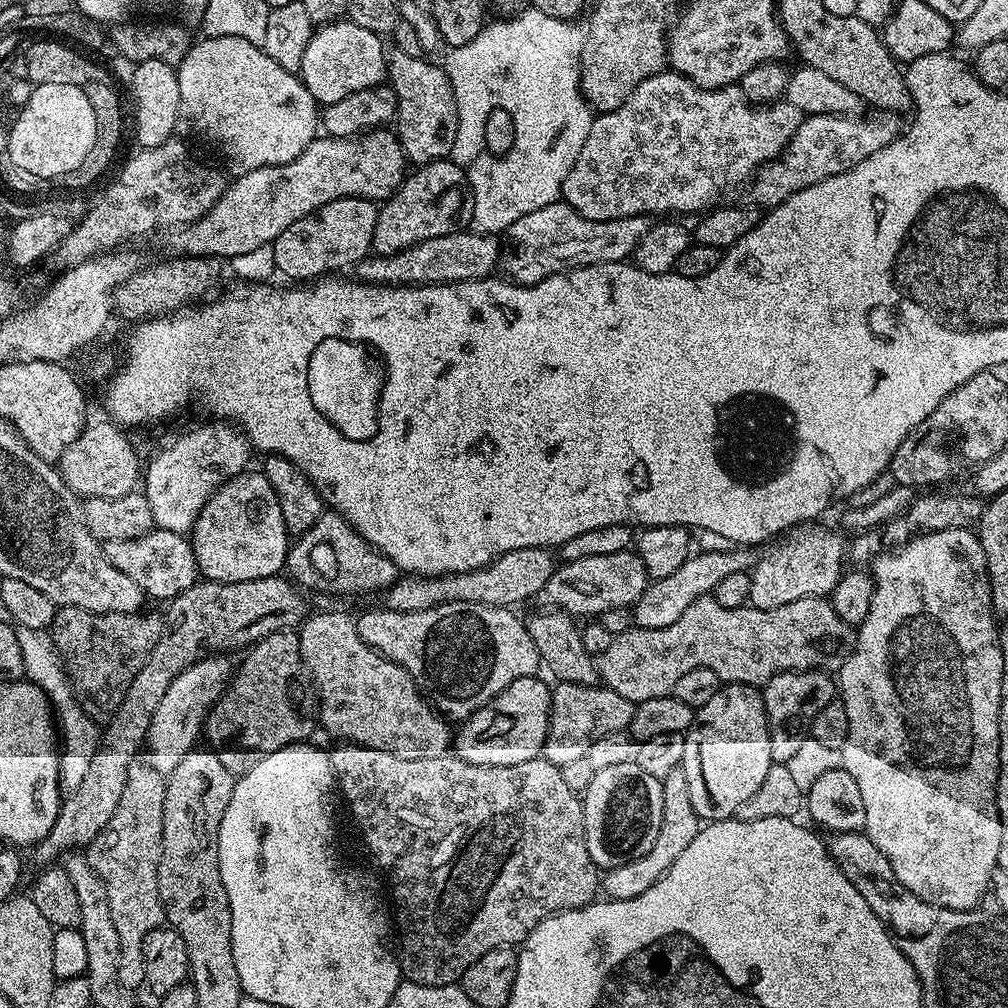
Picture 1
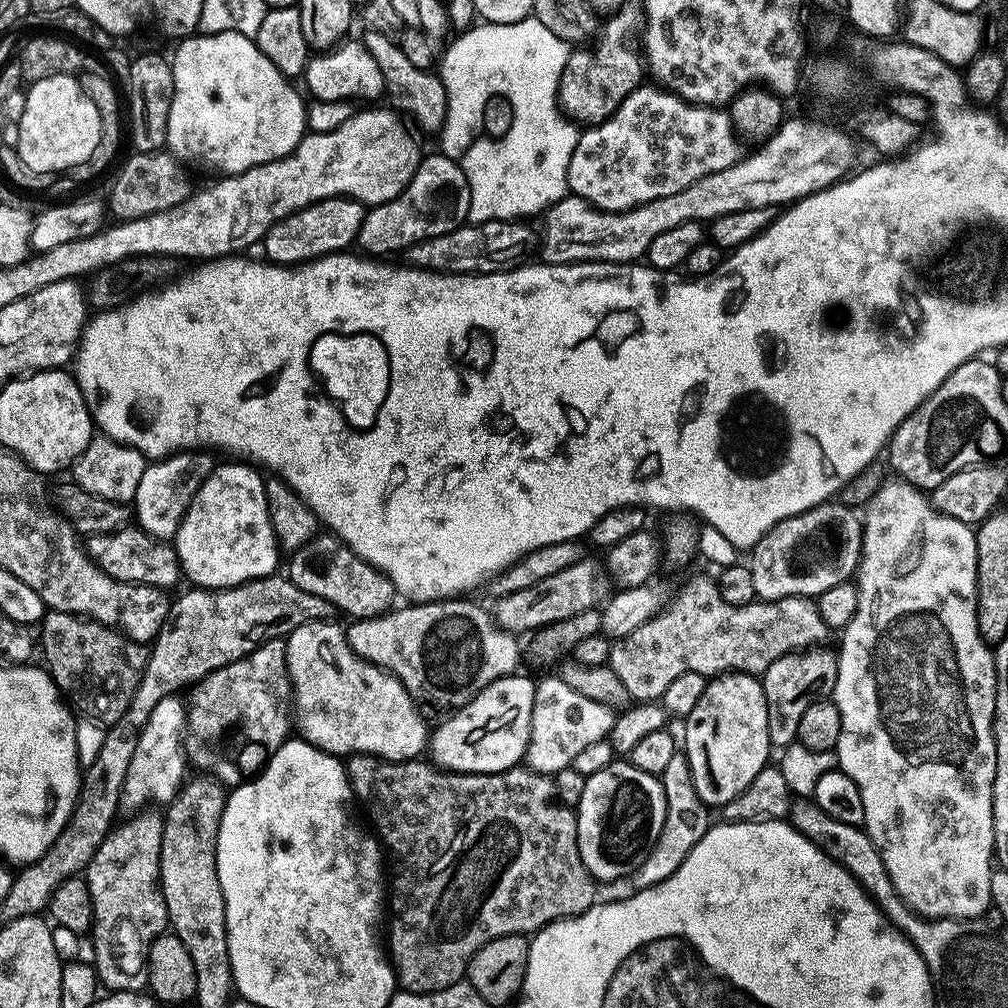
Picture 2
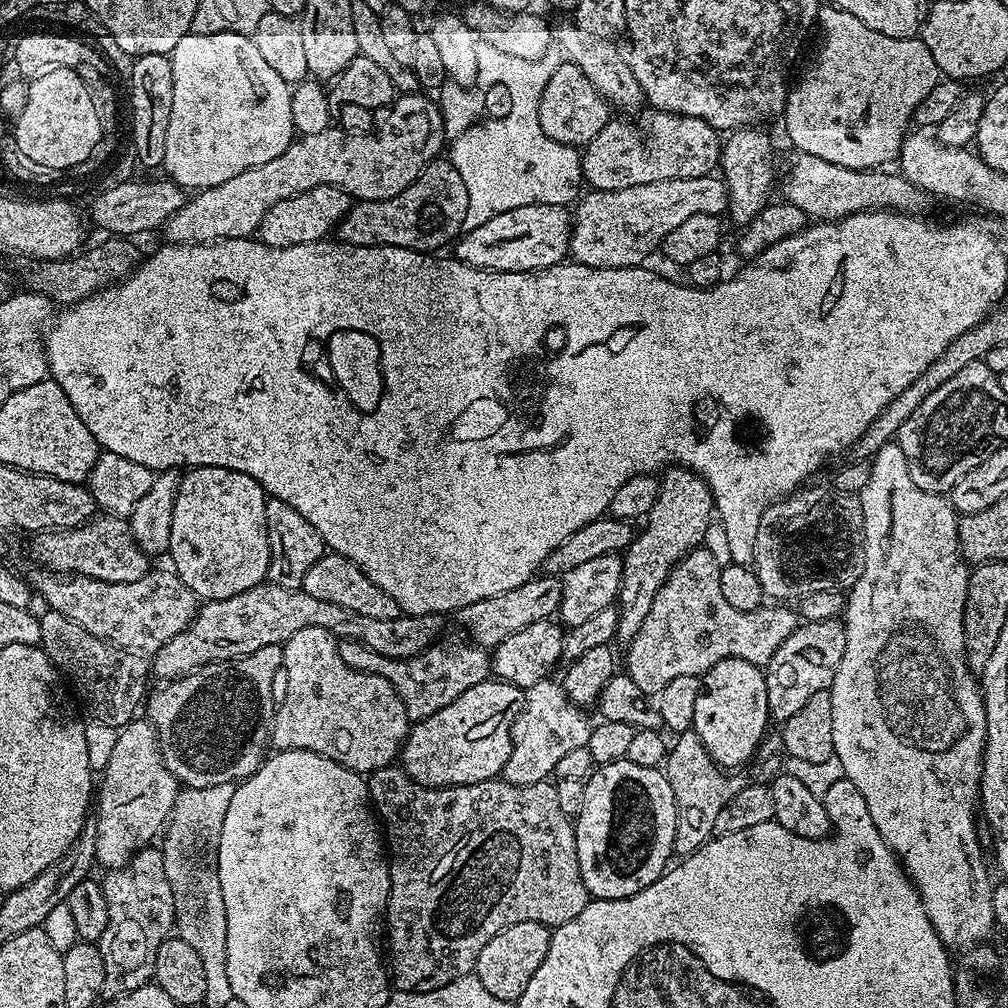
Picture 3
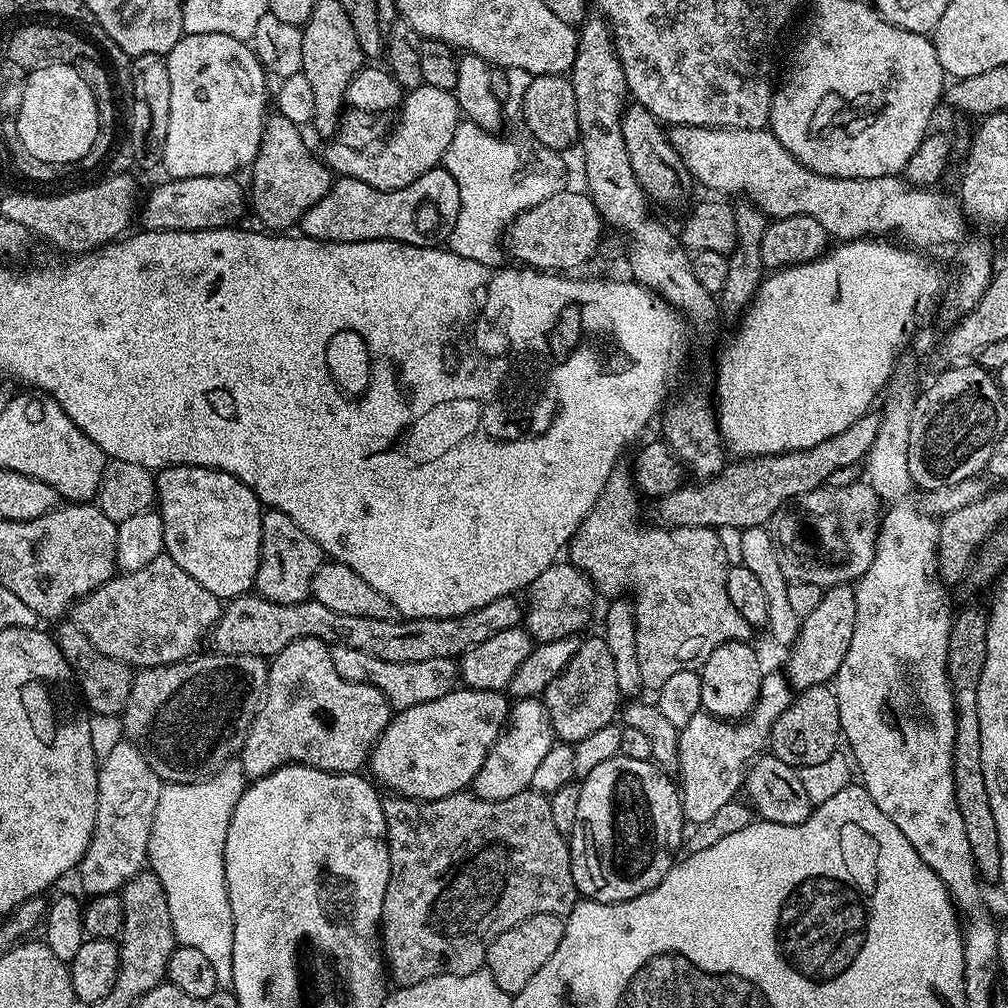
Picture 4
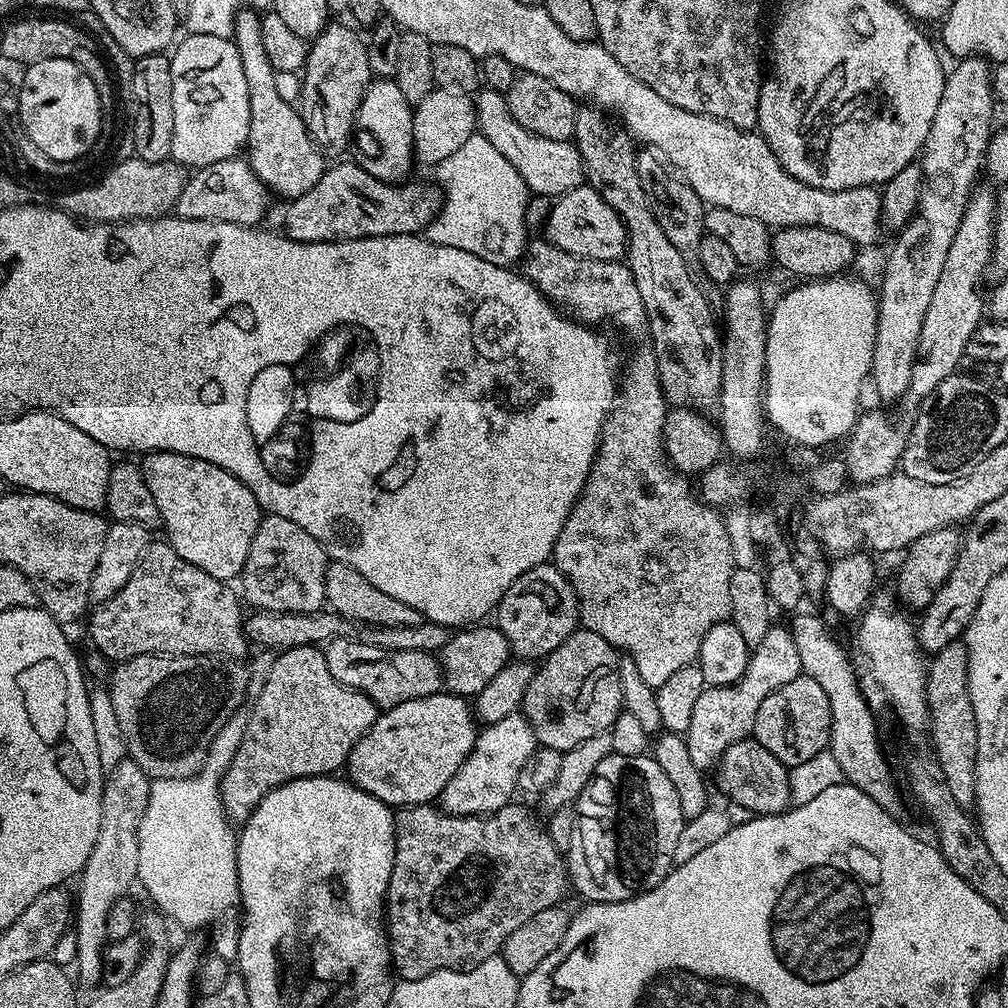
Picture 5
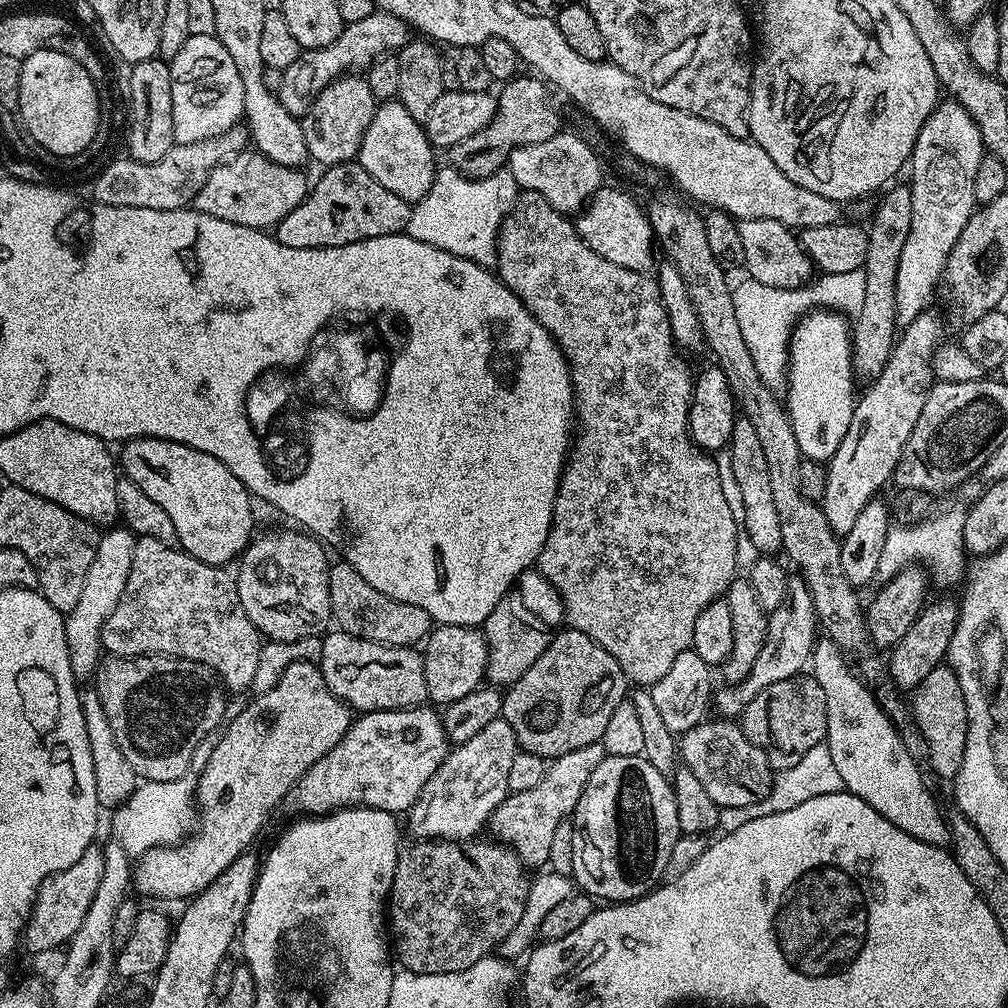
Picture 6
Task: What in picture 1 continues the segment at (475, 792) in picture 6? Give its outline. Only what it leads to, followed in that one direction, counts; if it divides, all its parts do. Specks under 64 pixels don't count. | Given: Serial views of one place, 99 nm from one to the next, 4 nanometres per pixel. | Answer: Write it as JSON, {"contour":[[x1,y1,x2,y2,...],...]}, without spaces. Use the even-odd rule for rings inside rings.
{"contour":[[563,682,555,686,557,688,551,689,550,723,542,753,543,759,552,764,562,765,566,762,574,762,574,758,587,756,593,740,611,732,627,729,636,709,633,701,622,698,622,694,603,686]]}

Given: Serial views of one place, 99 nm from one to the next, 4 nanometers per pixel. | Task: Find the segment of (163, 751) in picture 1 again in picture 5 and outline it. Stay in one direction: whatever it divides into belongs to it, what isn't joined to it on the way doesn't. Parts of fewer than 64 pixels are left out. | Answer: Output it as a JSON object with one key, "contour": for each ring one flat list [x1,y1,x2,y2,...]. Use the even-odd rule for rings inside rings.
{"contour":[[130,758,107,773,102,794,102,826,98,842,90,850,90,858,78,877,80,893,74,896,74,931,77,936,77,956,74,972,84,984,100,984,104,974,104,949,110,941,106,934,106,917,110,906,125,899,137,883,138,830,150,794,150,777]]}

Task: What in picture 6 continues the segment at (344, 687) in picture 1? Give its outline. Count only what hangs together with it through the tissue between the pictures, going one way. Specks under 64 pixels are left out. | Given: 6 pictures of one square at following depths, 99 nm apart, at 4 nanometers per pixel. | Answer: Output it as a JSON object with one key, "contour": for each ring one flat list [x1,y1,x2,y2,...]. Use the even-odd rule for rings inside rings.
{"contour":[[310,660,288,666,273,688,252,699,256,700,248,700,242,712,227,721,226,727,219,733,217,748,195,781,198,827,183,842,175,846,152,848,135,861,134,888,141,892,141,897,161,896,164,900,183,901,213,884,230,866,230,862,253,847,252,839,263,830,272,811,285,803,288,791,298,782,298,778,302,778,302,774,306,774,306,770,310,770,318,758,326,758,326,754,330,754,330,750,342,742,354,719,353,709,328,689,326,678]]}

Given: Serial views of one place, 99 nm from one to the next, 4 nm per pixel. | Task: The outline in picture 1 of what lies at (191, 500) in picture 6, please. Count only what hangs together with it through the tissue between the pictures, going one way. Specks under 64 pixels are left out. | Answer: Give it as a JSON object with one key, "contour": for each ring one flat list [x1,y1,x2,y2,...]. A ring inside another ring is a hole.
{"contour":[[245,470,224,481,206,502,192,527,190,539,194,558,205,580,246,582,254,578,277,575,285,567,290,547,290,533,282,522,282,506,274,494,274,486,263,471]]}

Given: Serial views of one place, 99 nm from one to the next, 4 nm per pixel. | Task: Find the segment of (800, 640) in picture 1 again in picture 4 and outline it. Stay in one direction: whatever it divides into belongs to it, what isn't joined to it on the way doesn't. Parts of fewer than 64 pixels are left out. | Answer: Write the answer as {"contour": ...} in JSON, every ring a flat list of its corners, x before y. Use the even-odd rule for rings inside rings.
{"contour":[[621,470,613,471,612,476,606,482,606,486,602,490,602,494,598,498,598,502,594,502,594,506,590,510,590,514,586,514,586,518,578,526,578,530,572,535,572,539,566,545,567,559,579,570,584,573,592,582,593,589,597,593,600,592,616,592,620,588,620,584,624,588,629,588,631,599,636,605,636,641,638,642,638,666,642,666,642,682,644,688,655,690,662,686,662,682,666,682,674,674,678,674,681,670,699,670,704,665,704,660,710,658,710,654,714,654,714,650,718,650,718,646,722,646,726,642,734,642,735,640,751,641,754,635,752,625,747,624,742,618,742,614,738,614,738,610,734,610,734,602,730,602,730,594,726,594,726,574,730,567,726,554,722,550,722,542,720,541,720,533,714,528,669,528,667,526,651,526,652,528,639,528,636,523,640,520,640,500,638,489,629,473]]}

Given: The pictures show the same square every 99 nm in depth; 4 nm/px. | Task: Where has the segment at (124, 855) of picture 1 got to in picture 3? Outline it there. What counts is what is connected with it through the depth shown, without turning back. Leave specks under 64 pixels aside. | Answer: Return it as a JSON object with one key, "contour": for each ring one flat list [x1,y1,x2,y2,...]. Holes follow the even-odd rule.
{"contour":[[159,847,141,848,132,855,130,862,126,862,126,866,105,871,103,875,108,921,98,947,106,966,104,992,115,998,138,990,153,979,154,958,158,958,158,946,173,935,178,903,167,881]]}

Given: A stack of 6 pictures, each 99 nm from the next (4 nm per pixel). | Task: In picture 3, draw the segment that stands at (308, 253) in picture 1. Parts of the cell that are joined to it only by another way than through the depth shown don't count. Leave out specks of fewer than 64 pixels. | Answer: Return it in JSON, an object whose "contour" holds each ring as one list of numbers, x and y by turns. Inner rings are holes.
{"contour":[[314,186,314,190,306,190,294,198,286,198,274,206,262,218,258,239,271,248,286,246,302,246,306,242,318,242,331,237,348,211,352,209,354,200,347,192,334,186]]}

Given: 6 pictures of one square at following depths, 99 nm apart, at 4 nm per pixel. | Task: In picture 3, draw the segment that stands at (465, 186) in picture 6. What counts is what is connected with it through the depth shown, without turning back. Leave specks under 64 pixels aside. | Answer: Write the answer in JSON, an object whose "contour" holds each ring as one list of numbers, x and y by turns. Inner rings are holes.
{"contour":[[491,46,481,47,479,51,476,84,487,86,503,83,507,88,511,88,513,99,518,102,510,106,510,114,506,114,506,118,485,119,484,124,468,128,475,122,476,115,481,115,481,97,471,96,473,93,469,89,451,82,445,82,438,90,440,113,444,119,444,135,451,141,450,159,454,170,462,174,462,182,466,182,468,205,465,231,477,229,483,223,490,222,494,215,506,214,506,210,515,210,517,206,568,206,573,203,572,199,564,196,564,192,568,192,568,156,556,156,556,152,548,148,548,144,553,144,554,138,546,138,546,130,542,130,542,122,538,122,536,103,520,104,520,100,526,99,527,96,540,97,544,83,550,82,550,74,554,74,556,64,548,58,516,58,514,54,506,54]]}

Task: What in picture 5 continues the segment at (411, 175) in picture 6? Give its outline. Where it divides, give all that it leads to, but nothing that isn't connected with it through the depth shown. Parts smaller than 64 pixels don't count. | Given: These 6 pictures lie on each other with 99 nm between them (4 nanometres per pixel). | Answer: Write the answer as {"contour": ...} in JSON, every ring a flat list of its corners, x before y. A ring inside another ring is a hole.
{"contour":[[376,78,364,91,360,109,356,115,356,123,365,128,376,139,380,153,373,158,372,164,367,165,368,172,374,178,385,180,388,184,399,184,407,181,414,165,414,106,404,97,402,90,398,90,395,79]]}

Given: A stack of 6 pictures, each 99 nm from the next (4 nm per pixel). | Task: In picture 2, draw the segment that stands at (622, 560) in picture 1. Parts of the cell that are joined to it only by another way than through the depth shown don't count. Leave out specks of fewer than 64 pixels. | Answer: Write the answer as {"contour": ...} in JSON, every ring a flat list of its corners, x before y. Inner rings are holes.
{"contour":[[586,558,574,566,566,566,566,570,558,570,558,574,537,582,535,586,526,586,526,590,514,590,514,594,499,597,495,601,494,619,497,626,507,632,531,634,554,622,574,618,574,614,582,614,597,603,595,600,596,568,591,559]]}

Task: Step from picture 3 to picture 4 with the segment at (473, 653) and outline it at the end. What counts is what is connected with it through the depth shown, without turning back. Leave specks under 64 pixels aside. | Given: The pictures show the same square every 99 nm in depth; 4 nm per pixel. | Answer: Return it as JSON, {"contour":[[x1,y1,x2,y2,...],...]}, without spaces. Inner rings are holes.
{"contour":[[331,645,334,670,355,684,369,684,388,699,388,705,396,712,406,710,410,706,418,706,422,702,434,702,434,698,442,698,450,694,458,684,458,664,456,660,446,658,430,658,430,662,382,662,382,658,374,658,374,654,362,654,362,650,354,650,354,646]]}

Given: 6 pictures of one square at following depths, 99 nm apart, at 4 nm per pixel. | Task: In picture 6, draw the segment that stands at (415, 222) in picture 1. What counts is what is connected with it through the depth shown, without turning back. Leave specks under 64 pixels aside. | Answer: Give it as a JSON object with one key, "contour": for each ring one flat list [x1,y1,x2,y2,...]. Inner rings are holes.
{"contour":[[349,162,347,164,333,164,325,167,320,176,320,181,313,183,308,189,308,197,286,218,282,218,274,225,274,235,282,246,294,246,294,250,310,250,311,248,337,248,346,246,354,242,362,242,366,238,382,238,390,234,401,234,405,231,413,205,409,201,398,198,398,194,393,194,382,186,382,182,374,182,370,174,359,162]]}

